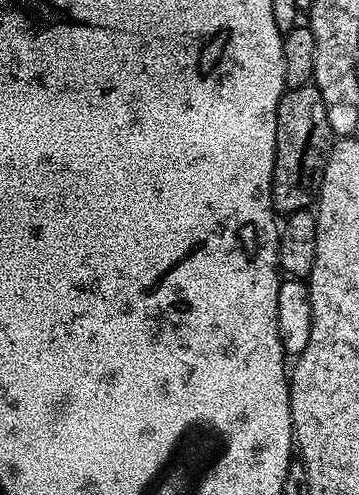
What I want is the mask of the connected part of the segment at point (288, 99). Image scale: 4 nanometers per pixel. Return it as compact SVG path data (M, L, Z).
M314 84L285 89L276 113L276 167L272 173L272 205L281 215L307 210L319 198L333 141L322 92Z

